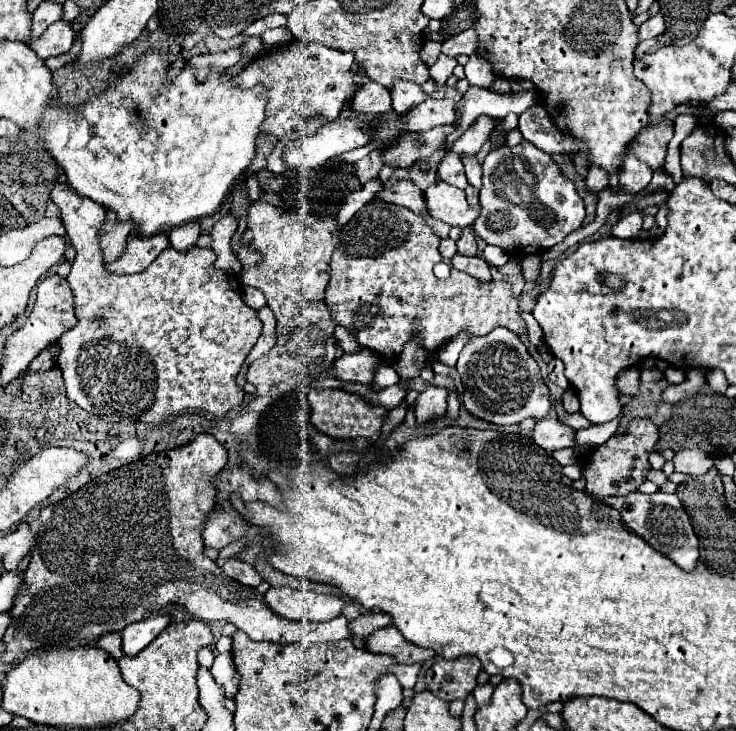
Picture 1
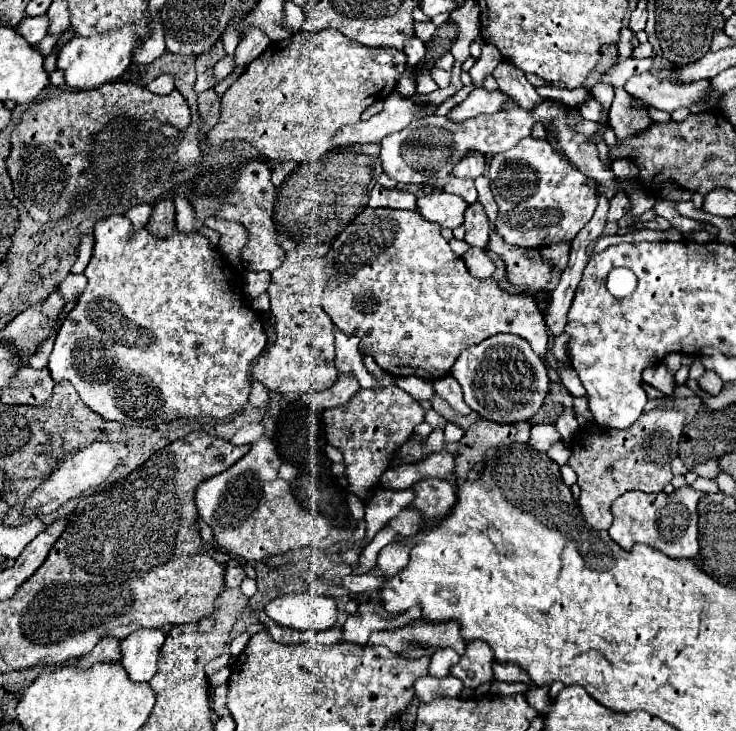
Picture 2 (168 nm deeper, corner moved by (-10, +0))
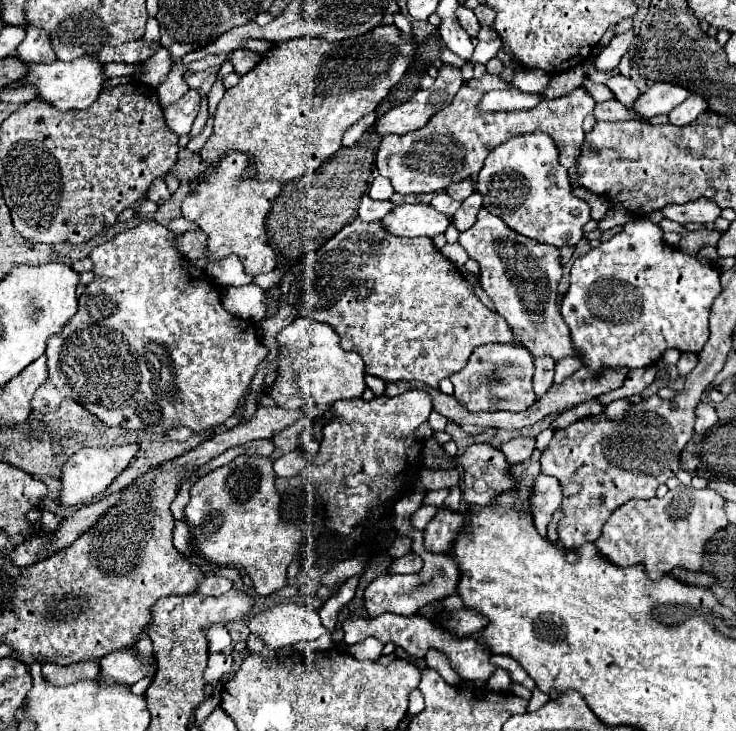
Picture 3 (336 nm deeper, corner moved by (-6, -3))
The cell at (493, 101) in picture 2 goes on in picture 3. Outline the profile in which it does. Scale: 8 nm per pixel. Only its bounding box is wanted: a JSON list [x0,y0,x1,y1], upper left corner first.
[478,89,542,111]

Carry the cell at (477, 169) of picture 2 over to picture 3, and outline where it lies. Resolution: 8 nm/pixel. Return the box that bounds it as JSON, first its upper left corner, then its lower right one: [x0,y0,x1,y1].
[446,179,474,201]

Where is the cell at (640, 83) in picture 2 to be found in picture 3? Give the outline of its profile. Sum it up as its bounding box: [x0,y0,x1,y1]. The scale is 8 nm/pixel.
[604,75,640,107]

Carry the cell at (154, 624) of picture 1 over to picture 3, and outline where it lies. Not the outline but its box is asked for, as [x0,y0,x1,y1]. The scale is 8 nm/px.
[100,651,148,685]

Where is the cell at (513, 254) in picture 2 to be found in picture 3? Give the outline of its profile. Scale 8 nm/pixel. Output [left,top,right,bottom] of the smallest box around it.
[458,209,580,361]

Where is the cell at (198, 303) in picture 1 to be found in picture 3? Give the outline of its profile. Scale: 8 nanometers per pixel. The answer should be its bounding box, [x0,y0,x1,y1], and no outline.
[36,219,268,433]

